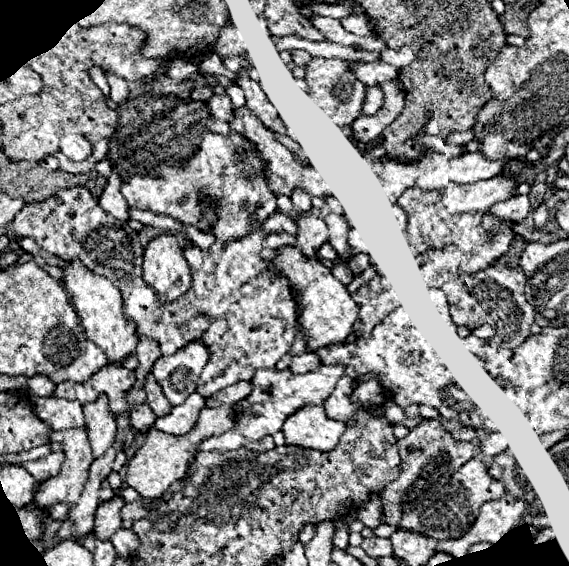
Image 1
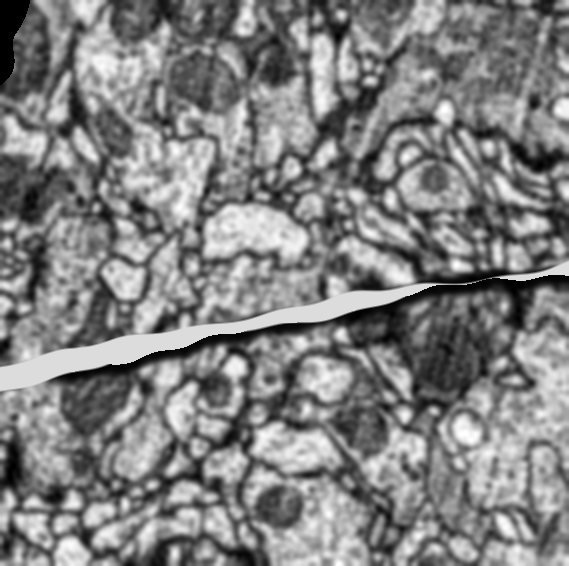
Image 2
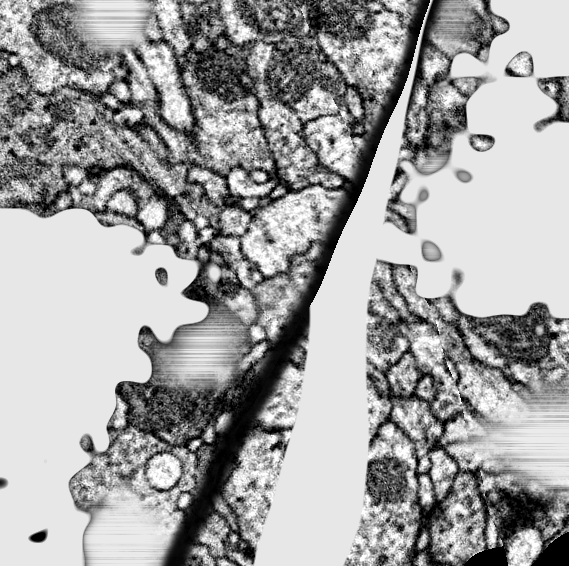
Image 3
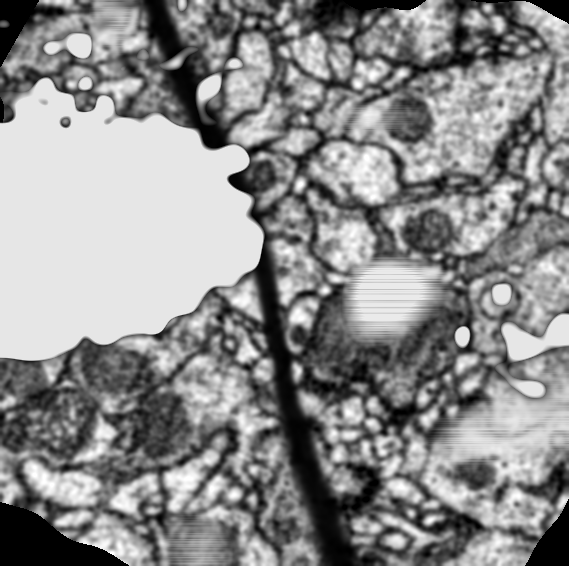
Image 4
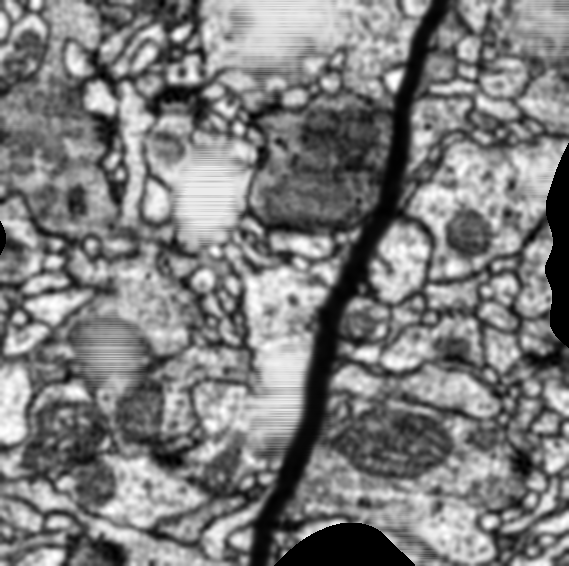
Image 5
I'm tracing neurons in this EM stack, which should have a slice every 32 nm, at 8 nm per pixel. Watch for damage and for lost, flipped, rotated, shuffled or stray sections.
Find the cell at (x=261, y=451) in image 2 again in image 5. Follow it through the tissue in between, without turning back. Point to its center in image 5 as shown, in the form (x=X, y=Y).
(x=394, y=256)

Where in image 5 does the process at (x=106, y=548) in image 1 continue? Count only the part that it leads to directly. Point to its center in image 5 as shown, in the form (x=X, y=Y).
(x=559, y=452)

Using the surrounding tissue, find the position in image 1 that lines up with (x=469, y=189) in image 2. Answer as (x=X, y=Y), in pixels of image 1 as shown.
(x=326, y=57)

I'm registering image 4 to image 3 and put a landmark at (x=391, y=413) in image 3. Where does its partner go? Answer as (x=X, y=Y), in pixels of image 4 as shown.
(x=340, y=139)

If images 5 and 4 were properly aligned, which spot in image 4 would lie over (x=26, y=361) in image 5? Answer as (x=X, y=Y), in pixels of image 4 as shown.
(x=107, y=486)

